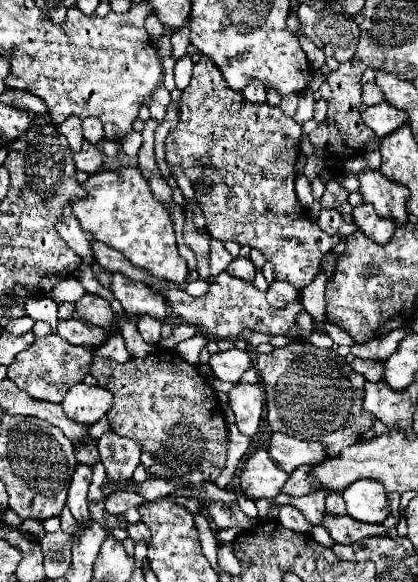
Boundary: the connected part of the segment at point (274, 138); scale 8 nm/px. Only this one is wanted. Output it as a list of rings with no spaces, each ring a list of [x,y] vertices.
[[[202,56],[194,64],[192,80],[188,88],[182,90],[180,98],[180,120],[170,130],[166,138],[166,162],[170,166],[180,166],[190,180],[198,176],[198,164],[208,168],[212,188],[202,196],[202,212],[206,216],[208,232],[220,240],[234,240],[240,246],[250,246],[260,250],[274,266],[276,280],[290,282],[296,290],[306,288],[318,274],[320,260],[338,244],[338,236],[330,236],[318,228],[318,222],[308,216],[308,210],[300,206],[294,180],[296,180],[296,158],[300,154],[300,136],[302,126],[292,118],[284,116],[278,106],[252,104],[242,92],[234,92],[220,70],[212,64],[210,58]]]

